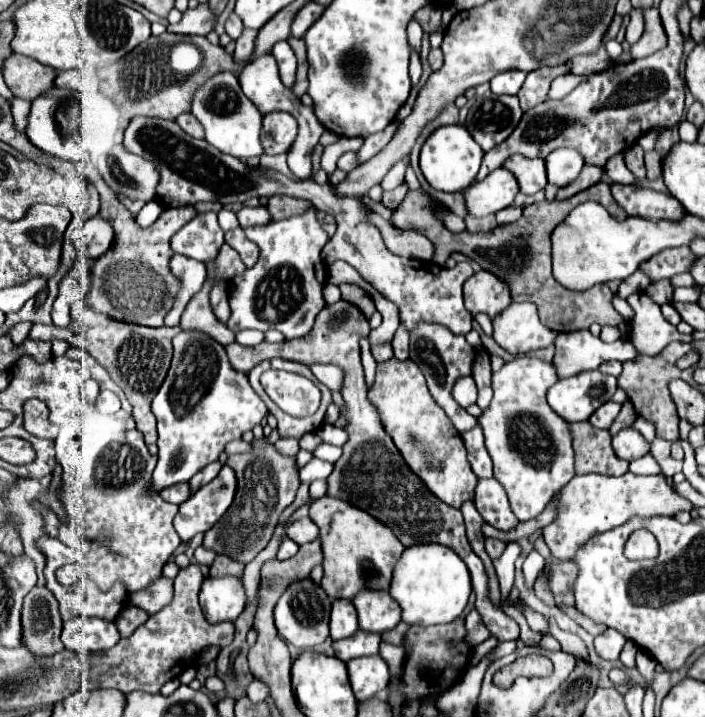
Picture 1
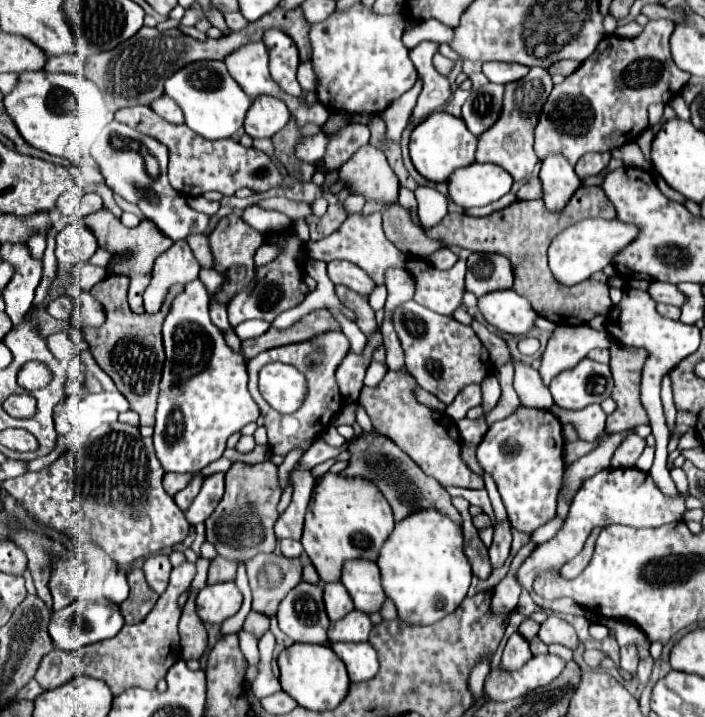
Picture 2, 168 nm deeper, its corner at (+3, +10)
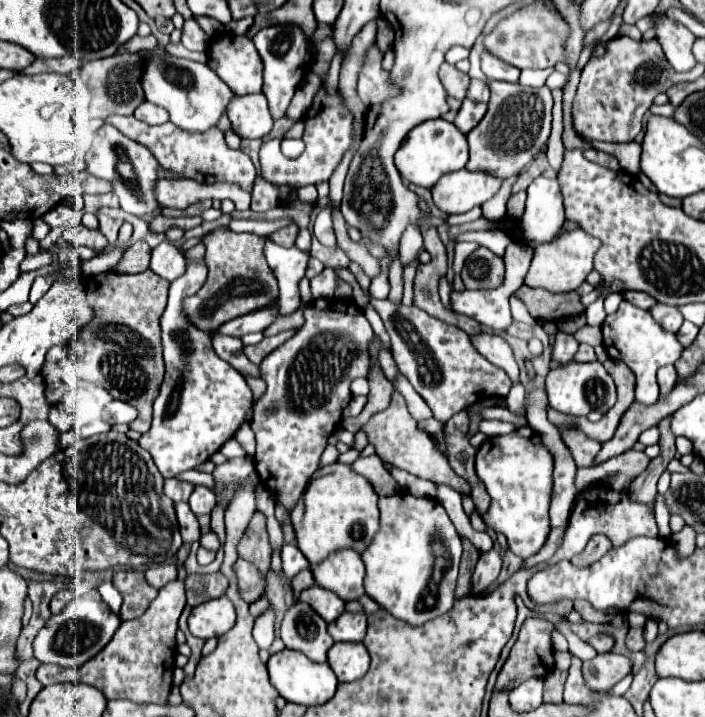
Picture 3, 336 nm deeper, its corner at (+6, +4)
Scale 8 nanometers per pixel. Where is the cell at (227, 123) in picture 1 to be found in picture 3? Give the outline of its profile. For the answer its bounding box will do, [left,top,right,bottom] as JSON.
[143,48,235,132]

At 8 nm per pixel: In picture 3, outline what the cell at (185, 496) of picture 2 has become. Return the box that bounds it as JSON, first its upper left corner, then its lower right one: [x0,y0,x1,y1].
[175,502,199,544]

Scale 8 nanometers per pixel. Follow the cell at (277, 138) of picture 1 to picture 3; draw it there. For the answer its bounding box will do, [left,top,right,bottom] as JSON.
[227,94,273,140]

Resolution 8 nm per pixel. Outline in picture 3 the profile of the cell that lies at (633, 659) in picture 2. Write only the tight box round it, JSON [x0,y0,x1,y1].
[625,630,645,652]

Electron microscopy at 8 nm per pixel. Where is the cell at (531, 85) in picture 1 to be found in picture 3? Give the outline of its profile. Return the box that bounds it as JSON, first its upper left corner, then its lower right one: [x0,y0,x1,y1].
[465,82,553,180]

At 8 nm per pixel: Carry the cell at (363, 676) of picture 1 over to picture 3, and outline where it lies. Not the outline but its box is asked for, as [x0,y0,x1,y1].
[327,642,369,682]

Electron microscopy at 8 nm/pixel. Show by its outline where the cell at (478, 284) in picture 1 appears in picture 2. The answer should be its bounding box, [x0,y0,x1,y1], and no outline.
[466,252,514,296]

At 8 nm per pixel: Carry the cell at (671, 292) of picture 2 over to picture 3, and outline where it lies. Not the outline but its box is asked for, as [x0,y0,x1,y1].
[623,292,657,310]

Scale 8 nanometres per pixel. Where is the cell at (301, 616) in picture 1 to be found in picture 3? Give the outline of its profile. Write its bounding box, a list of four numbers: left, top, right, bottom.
[279,600,333,662]

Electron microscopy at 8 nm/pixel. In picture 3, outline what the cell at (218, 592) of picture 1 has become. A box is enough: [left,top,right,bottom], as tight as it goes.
[189,596,235,638]

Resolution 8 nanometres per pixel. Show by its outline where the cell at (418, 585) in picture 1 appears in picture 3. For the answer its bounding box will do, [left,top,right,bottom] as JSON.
[361,492,461,626]

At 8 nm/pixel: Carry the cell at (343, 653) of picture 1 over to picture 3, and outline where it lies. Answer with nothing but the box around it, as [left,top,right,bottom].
[327,612,367,642]

